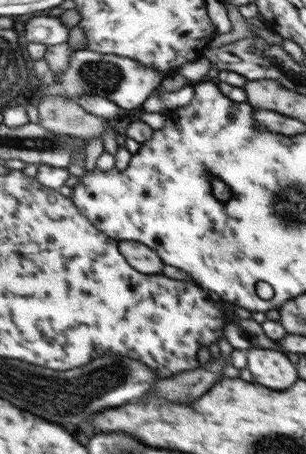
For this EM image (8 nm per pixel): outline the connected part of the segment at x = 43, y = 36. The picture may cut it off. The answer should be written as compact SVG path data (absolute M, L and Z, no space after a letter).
M38 16L28 21L26 27L28 29L26 29L25 36L28 43L42 43L48 47L67 43L71 35L71 30L58 16Z

